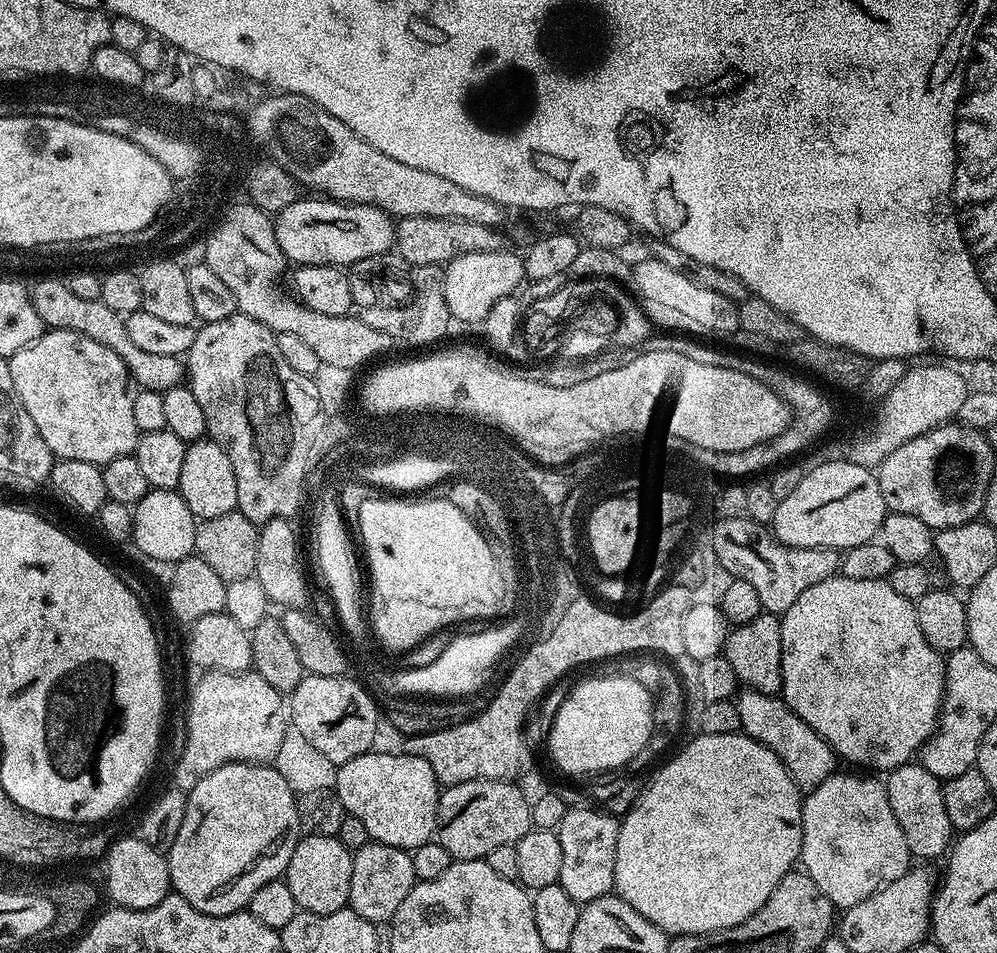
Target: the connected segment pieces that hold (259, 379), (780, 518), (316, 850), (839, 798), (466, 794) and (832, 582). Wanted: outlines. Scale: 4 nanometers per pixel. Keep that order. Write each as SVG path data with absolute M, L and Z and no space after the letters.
M237 314L230 318L222 318L222 322L204 324L196 333L194 346L190 346L190 350L186 354L186 374L190 379L190 386L194 390L194 398L198 398L198 402L206 414L207 435L211 439L220 441L220 445L230 458L230 466L234 466L234 478L238 478L237 509L258 526L268 524L272 520L290 518L295 514L296 496L300 496L300 476L304 476L304 460L308 460L308 448L312 448L312 432L316 432L316 428L320 428L320 421L326 418L326 411L320 404L313 381L309 377L298 374L298 370L294 370L294 366L290 366L290 362L286 362L282 350L278 350L276 337L277 333L273 332L271 328L267 328L262 322L243 314Z
M844 458L844 460L828 460L825 464L814 465L812 472L811 468L805 471L804 477L791 491L790 496L778 501L770 528L781 544L788 544L792 548L847 550L875 541L885 515L884 499L876 481L876 472L854 463L851 458Z
M305 835L294 846L294 854L290 854L290 862L286 869L286 879L290 891L294 893L297 909L314 914L330 914L349 907L350 870L352 869L352 853L334 836Z
M835 772L824 779L818 787L811 789L803 799L803 846L801 848L801 865L808 873L808 876L815 885L828 898L830 898L833 907L839 909L852 908L858 902L864 901L866 898L873 896L878 890L884 889L890 885L891 882L897 881L898 878L905 875L912 864L912 855L909 848L906 846L906 838L902 833L902 828L898 824L898 820L894 816L894 812L890 807L890 800L887 792L887 787L880 781L880 783L868 776L858 776L856 774L842 774L842 772Z
M467 780L461 784L449 784L441 791L434 836L442 846L446 846L453 861L483 860L490 854L490 850L495 850L497 846L515 845L527 832L533 831L529 797L524 797L523 790L516 786L507 780Z
M839 574L826 578L826 582L818 582L818 586L810 586L780 616L780 629L782 630L782 686L780 692L782 699L788 708L806 726L810 726L821 736L841 761L849 760L852 764L865 764L868 768L884 768L891 770L899 764L909 763L919 753L920 747L932 736L938 728L940 703L944 701L944 689L946 677L944 674L945 657L932 649L930 642L922 634L922 626L918 626L918 614L916 605L911 600L902 598L890 586L887 580L855 580Z

